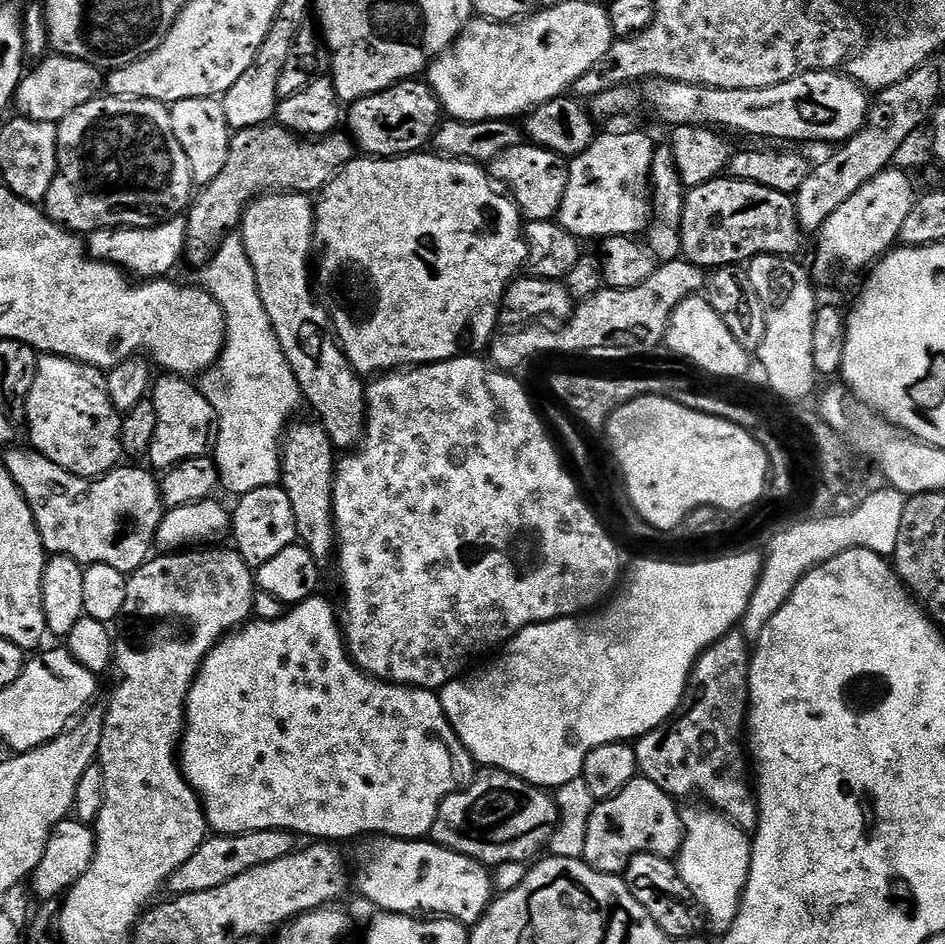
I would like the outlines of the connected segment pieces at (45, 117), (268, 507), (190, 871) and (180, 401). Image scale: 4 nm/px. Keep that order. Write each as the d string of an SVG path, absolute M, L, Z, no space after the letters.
M48 54L39 61L36 69L25 71L16 88L14 108L26 120L34 122L50 122L59 125L78 106L86 106L86 102L97 99L106 84L106 76L101 69L90 62L82 62L78 58Z
M273 486L271 488L259 488L253 492L248 492L235 501L236 509L231 509L232 526L230 529L231 539L236 539L234 543L235 551L248 564L249 568L255 570L261 568L270 558L275 558L281 550L286 550L292 544L297 543L296 523L294 522L294 509L290 507L290 498L286 498L283 488Z
M282 830L243 832L241 836L213 835L173 873L170 877L170 888L173 888L171 891L179 894L222 886L222 882L230 882L230 878L238 878L238 874L254 870L254 866L266 866L266 862L278 862L278 858L286 858L297 847L296 843L298 844L298 840L293 833Z
M171 374L161 377L150 389L150 399L154 402L154 411L158 413L158 430L154 430L154 442L146 460L153 469L167 470L175 464L181 464L190 458L207 456L213 451L218 417L214 405L204 397L203 391L197 385L196 388L192 385L195 383L191 379Z

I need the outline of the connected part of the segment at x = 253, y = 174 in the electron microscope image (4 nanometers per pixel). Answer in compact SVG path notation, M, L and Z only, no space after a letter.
M269 122L262 128L236 132L222 174L218 174L214 182L203 185L187 209L188 240L184 243L183 259L195 266L207 264L215 256L220 241L239 229L244 211L261 194L273 190L297 194L319 193L345 166L352 163L357 152L351 135L344 130L337 130L323 138L301 139L287 128Z

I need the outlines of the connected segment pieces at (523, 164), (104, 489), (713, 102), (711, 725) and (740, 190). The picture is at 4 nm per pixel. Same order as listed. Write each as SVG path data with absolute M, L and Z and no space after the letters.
M523 142L492 160L490 176L497 185L505 184L500 186L511 194L525 221L544 221L559 213L568 181L567 165L567 161L556 152Z
M16 447L5 451L9 452L2 456L2 462L34 514L45 553L69 556L82 566L114 566L114 570L125 574L144 565L153 551L156 531L166 511L157 477L152 477L147 467L117 466L105 476L75 476L31 447Z
M836 70L803 72L769 88L707 88L673 80L647 81L644 96L652 112L668 126L698 124L729 128L748 136L765 136L768 140L836 140L855 136L866 123L866 89L857 80Z
M733 630L721 638L718 642L711 644L699 658L696 659L696 665L692 668L692 673L688 679L688 685L684 691L684 697L680 699L680 705L676 707L676 712L665 724L659 724L654 730L650 730L646 735L639 737L635 741L634 747L636 757L638 758L638 766L640 767L639 775L645 776L650 782L654 782L654 786L662 786L662 790L666 790L666 794L673 798L681 798L680 796L696 796L700 795L705 805L711 806L715 811L721 812L723 816L733 820L743 832L749 834L755 833L756 823L760 821L760 810L756 807L756 797L754 795L754 784L750 779L750 760L746 755L746 744L742 737L746 732L746 721L748 718L748 666L750 663L750 642L744 637L743 631Z
M717 178L684 193L680 223L682 256L699 268L740 266L757 255L792 258L800 248L800 236L795 199L758 182Z

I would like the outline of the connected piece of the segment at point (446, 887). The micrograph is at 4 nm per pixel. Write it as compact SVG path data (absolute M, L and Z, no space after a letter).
M376 838L372 845L360 856L360 865L354 868L354 888L357 888L372 904L380 907L384 914L432 918L440 917L457 920L462 925L471 926L480 921L489 904L494 899L492 876L487 867L466 854L444 848L428 838L419 840L397 840Z

